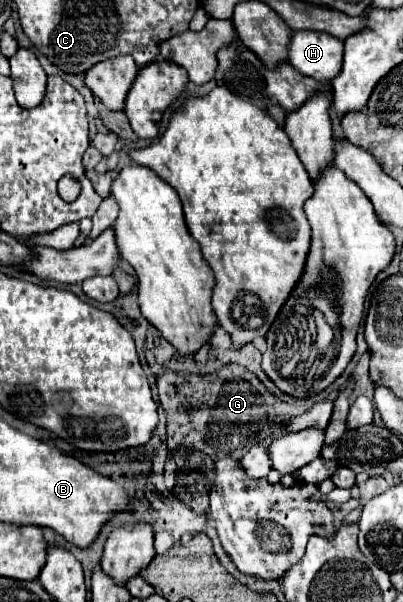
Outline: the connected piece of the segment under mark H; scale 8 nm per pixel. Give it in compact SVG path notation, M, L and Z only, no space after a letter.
M294 32L288 44L288 64L314 80L332 80L342 68L342 44L324 32Z

